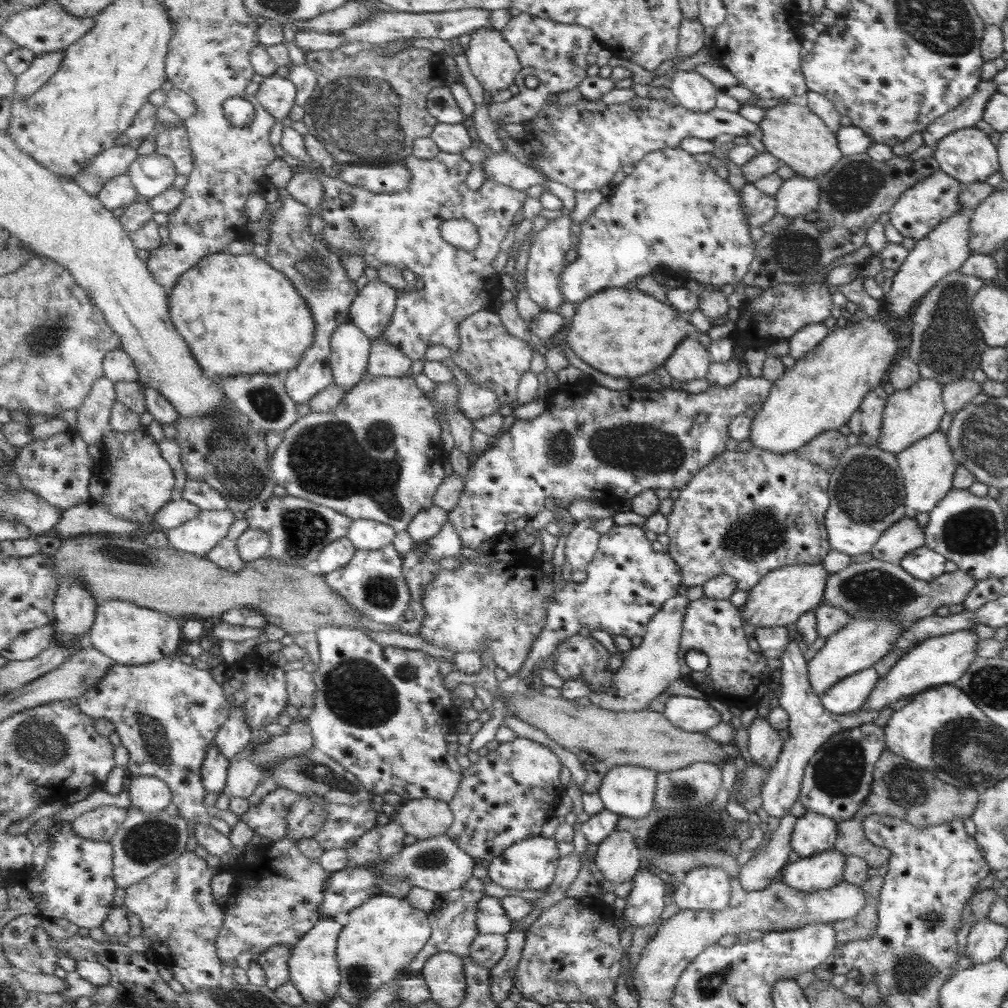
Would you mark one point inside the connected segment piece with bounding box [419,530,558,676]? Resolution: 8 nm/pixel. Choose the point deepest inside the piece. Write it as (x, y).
(507, 603)

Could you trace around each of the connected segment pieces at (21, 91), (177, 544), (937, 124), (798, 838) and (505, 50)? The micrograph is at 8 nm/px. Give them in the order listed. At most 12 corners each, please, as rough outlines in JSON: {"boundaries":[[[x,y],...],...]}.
{"boundaries":[[[66,50],[37,55],[18,76],[24,99],[47,86],[60,69]],[[229,509],[166,532],[176,550],[207,556],[231,532]],[[981,80],[970,97],[919,132],[933,149],[943,135],[973,127],[982,119],[988,96],[997,91]],[[805,811],[795,819],[790,847],[805,858],[833,848],[836,824]],[[500,30],[470,34],[470,70],[486,92],[516,84],[524,66]]]}

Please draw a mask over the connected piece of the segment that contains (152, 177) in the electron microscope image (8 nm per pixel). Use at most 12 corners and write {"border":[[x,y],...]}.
{"border":[[156,150],[128,172],[148,199],[173,187],[174,162]]}

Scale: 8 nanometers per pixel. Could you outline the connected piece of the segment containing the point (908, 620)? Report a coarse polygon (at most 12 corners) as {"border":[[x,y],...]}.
{"border":[[872,558],[828,574],[822,603],[908,627],[962,605],[977,580],[925,582]]}

